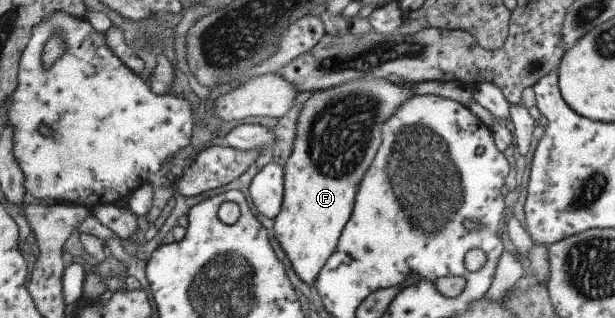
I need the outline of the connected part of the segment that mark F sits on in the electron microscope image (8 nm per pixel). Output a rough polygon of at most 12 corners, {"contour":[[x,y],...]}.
{"contour":[[364,78],[299,117],[274,237],[315,285],[384,123],[417,89]]}

